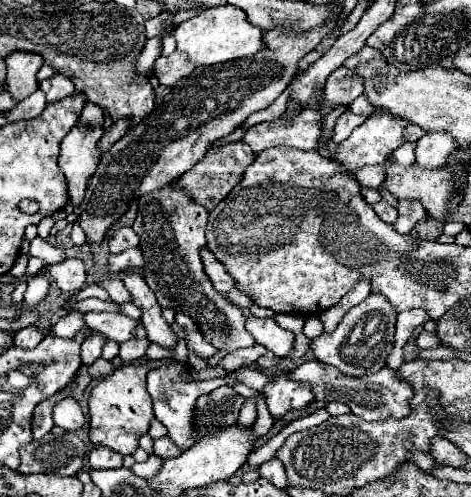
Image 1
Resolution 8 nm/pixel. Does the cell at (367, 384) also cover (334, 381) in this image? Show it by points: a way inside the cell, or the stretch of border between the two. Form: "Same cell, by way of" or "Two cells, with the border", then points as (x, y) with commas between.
Same cell, by way of (351, 384)

